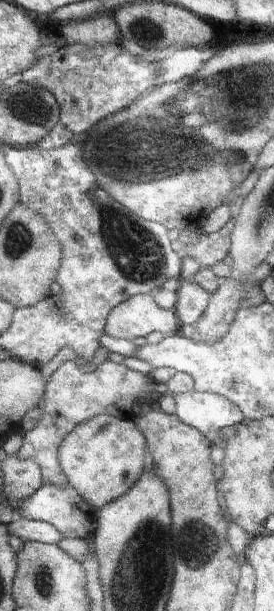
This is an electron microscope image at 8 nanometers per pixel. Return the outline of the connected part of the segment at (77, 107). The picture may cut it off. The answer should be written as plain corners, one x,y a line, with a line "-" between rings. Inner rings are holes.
70,42
64,49
44,56
36,67
28,69
24,73
24,80
34,79
38,86
52,91
59,98
61,111
64,113
61,112
62,119
54,131
51,131
50,137
53,138
55,147
60,148
74,142
78,135
84,135
90,127
94,127
108,115
114,115
132,105
148,89
156,87
158,71
160,69
156,63
132,57
120,45
86,47
86,45
72,45
-
76,95
88,95
88,105
84,103
86,99
80,99

